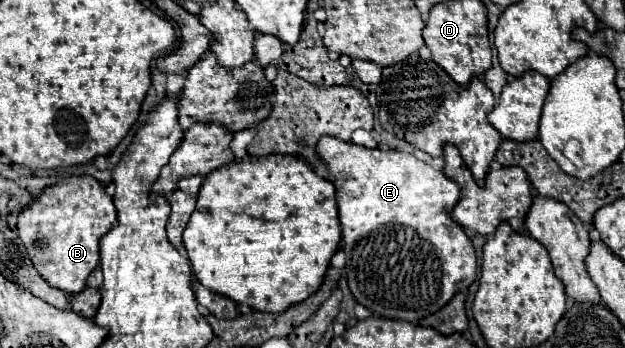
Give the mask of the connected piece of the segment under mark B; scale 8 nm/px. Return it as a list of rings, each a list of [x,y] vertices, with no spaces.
[[[68,176],[32,198],[18,214],[16,228],[38,274],[54,288],[78,294],[84,290],[88,274],[98,266],[98,242],[114,222],[116,208],[104,186],[92,176]]]

